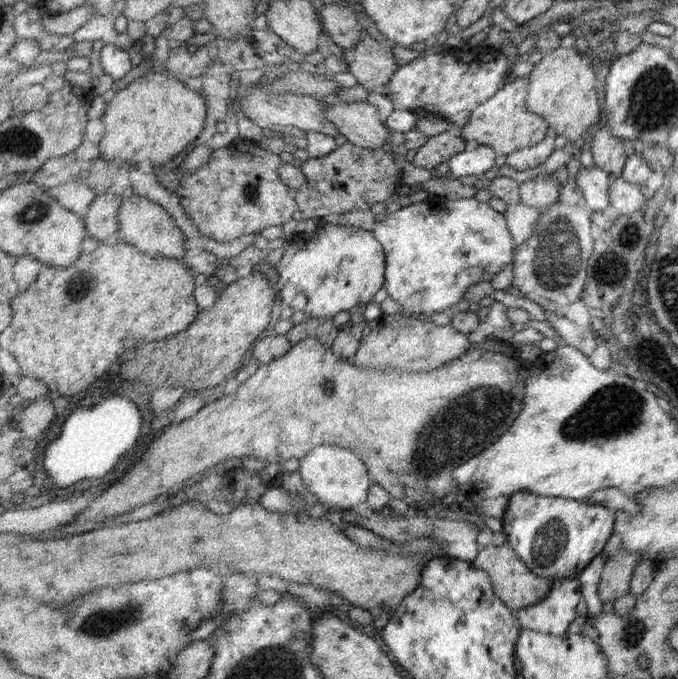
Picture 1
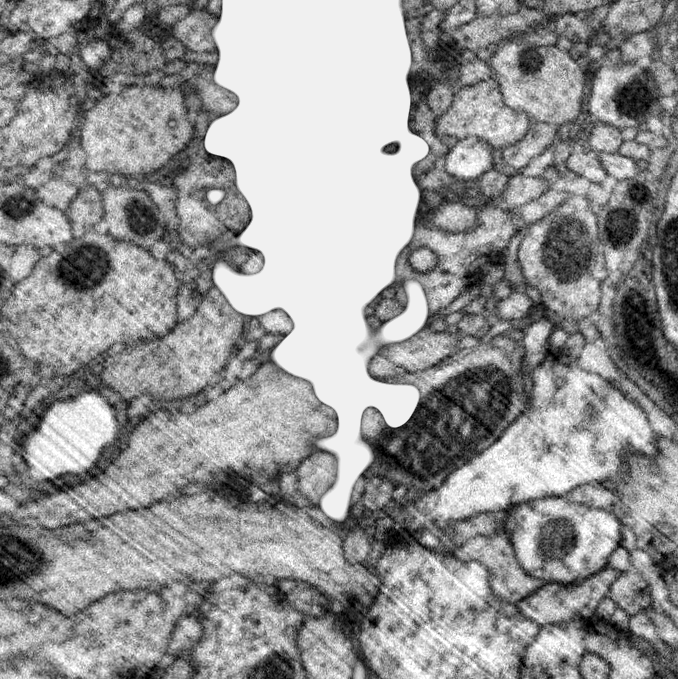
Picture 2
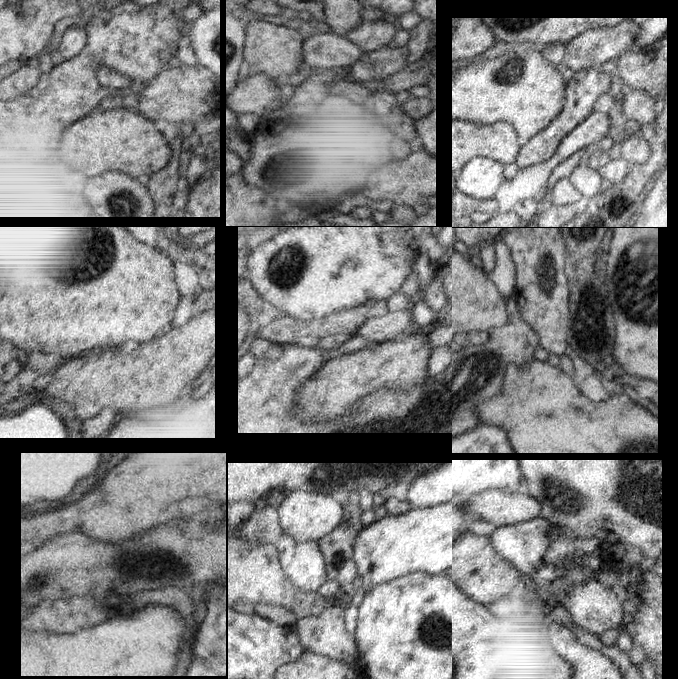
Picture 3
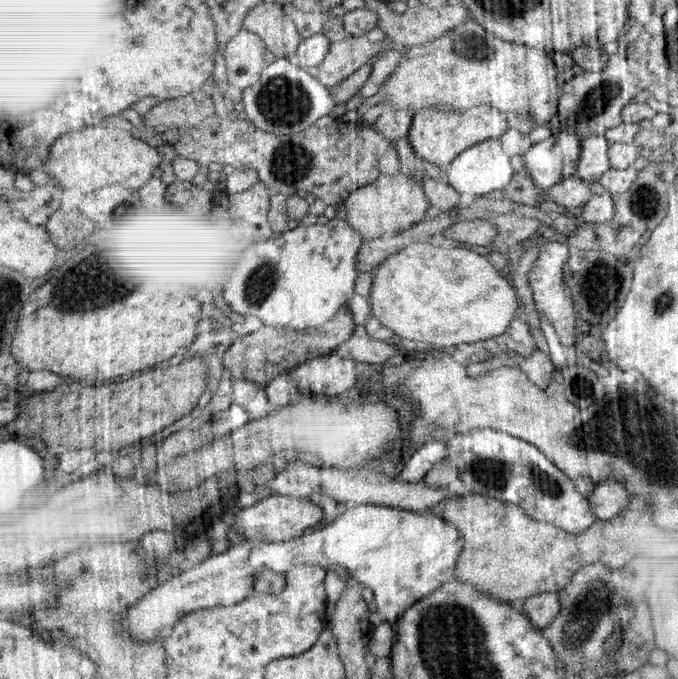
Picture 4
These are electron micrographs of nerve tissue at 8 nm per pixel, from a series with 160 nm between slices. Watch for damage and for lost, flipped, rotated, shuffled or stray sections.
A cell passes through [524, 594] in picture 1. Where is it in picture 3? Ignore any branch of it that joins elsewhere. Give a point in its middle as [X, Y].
[471, 561]

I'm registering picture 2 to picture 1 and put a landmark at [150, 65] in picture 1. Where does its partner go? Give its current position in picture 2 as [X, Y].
[141, 70]

